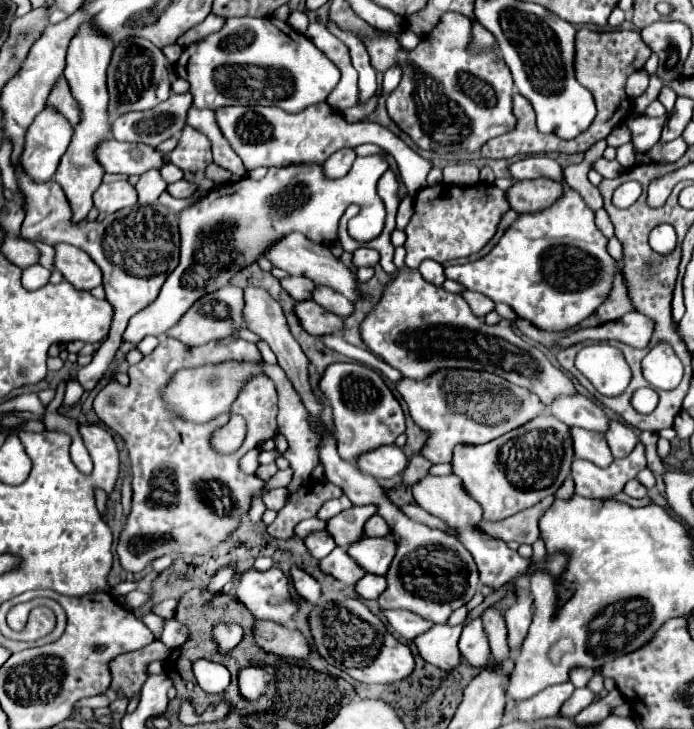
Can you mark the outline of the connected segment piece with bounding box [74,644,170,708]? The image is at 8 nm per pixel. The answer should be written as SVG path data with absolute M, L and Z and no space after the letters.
M144 646L136 652L126 652L120 654L118 658L112 658L108 668L112 674L112 684L110 688L100 694L100 696L92 696L92 698L82 698L80 702L76 702L74 708L80 706L88 706L88 708L106 708L106 702L112 702L116 698L132 698L134 694L140 692L142 684L146 682L146 666L152 660L164 660L168 656L170 648L162 646Z

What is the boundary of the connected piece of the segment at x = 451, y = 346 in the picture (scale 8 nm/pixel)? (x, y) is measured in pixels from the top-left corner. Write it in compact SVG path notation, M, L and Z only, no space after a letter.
M400 270L390 278L374 310L362 320L360 336L374 356L382 358L406 378L426 380L444 368L466 368L502 376L534 392L544 406L550 406L558 396L578 394L562 370L552 366L538 348L514 334L510 320L504 318L488 326L472 314L460 294L448 294L442 286L432 286L418 270Z

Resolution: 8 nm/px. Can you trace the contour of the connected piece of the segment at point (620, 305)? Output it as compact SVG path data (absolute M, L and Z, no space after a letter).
M616 274L614 276L614 282L612 282L612 290L608 294L608 300L596 310L596 314L588 316L586 320L582 320L578 324L578 328L584 328L584 326L598 326L598 324L604 324L604 322L610 322L614 318L620 318L622 314L630 312L632 310L632 304L628 300L628 292L622 284L622 276Z

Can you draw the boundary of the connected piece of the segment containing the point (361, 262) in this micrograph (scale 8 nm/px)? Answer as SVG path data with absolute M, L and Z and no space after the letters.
M358 248L354 254L352 254L352 264L356 266L356 268L360 268L360 266L374 266L378 262L378 254L376 254L376 250L372 250L372 248Z

